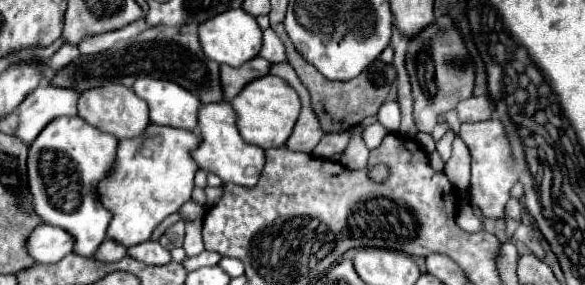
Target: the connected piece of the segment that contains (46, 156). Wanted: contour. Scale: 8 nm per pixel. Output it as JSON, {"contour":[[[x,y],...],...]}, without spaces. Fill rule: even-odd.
{"contour":[[[60,117],[52,121],[30,145],[28,183],[36,213],[44,217],[44,223],[68,229],[68,233],[76,237],[74,253],[94,255],[106,239],[112,213],[104,209],[100,201],[98,183],[110,175],[116,161],[116,147],[116,137],[86,125],[80,117]]]}

